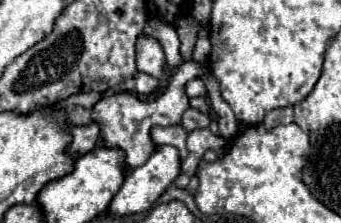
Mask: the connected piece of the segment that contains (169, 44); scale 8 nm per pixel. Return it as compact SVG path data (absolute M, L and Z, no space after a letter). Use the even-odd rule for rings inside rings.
M150 19L150 23L144 27L144 33L148 37L154 37L162 45L162 49L166 53L166 61L172 65L174 71L182 63L186 63L186 59L180 55L180 39L178 39L178 33L172 25L162 23L160 19Z

